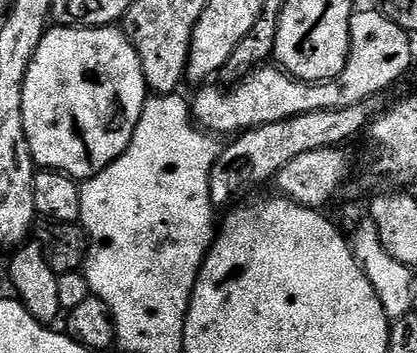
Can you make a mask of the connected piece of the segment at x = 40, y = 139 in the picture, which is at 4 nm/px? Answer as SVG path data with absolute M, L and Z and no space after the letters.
M61 27L47 28L44 39L40 39L40 47L36 47L36 55L28 67L28 79L24 79L24 131L28 135L28 147L34 156L35 166L43 169L54 169L58 173L67 173L79 183L85 183L104 171L128 147L132 135L138 126L142 108L146 102L148 90L146 80L140 67L138 53L125 32L118 27L105 29L64 29Z

